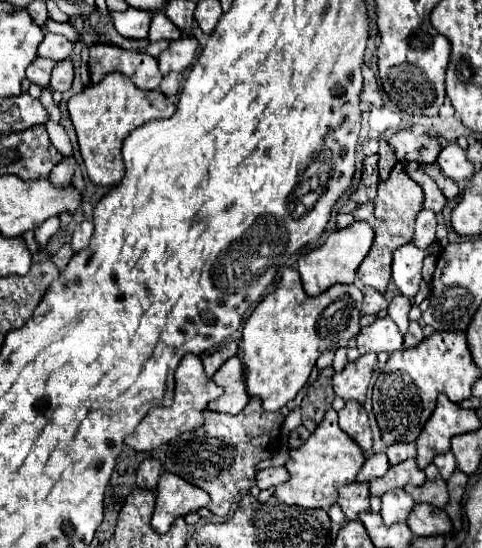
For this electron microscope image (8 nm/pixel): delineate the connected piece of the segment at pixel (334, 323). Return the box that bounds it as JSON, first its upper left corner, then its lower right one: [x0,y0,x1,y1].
[237,268,363,412]

